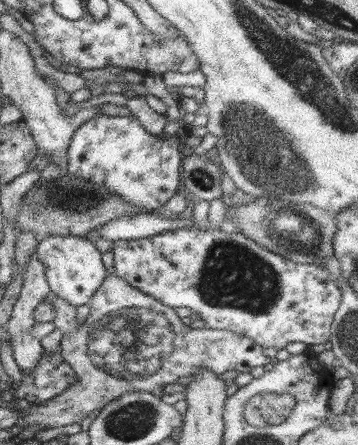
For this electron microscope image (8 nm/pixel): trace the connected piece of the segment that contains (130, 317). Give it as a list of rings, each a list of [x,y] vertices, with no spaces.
[[[115,273],[107,274],[102,285],[92,296],[89,307],[91,311],[88,319],[80,324],[76,332],[64,334],[60,342],[59,354],[75,370],[76,383],[69,385],[51,400],[31,404],[29,408],[22,409],[26,423],[39,423],[43,428],[80,424],[92,411],[102,409],[125,393],[147,391],[161,398],[165,395],[166,385],[177,383],[180,377],[194,376],[203,367],[216,375],[222,375],[226,371],[248,373],[255,367],[264,366],[272,361],[272,358],[262,352],[263,347],[249,337],[226,329],[191,329],[182,323],[174,308],[167,307],[147,293],[142,293]]]

